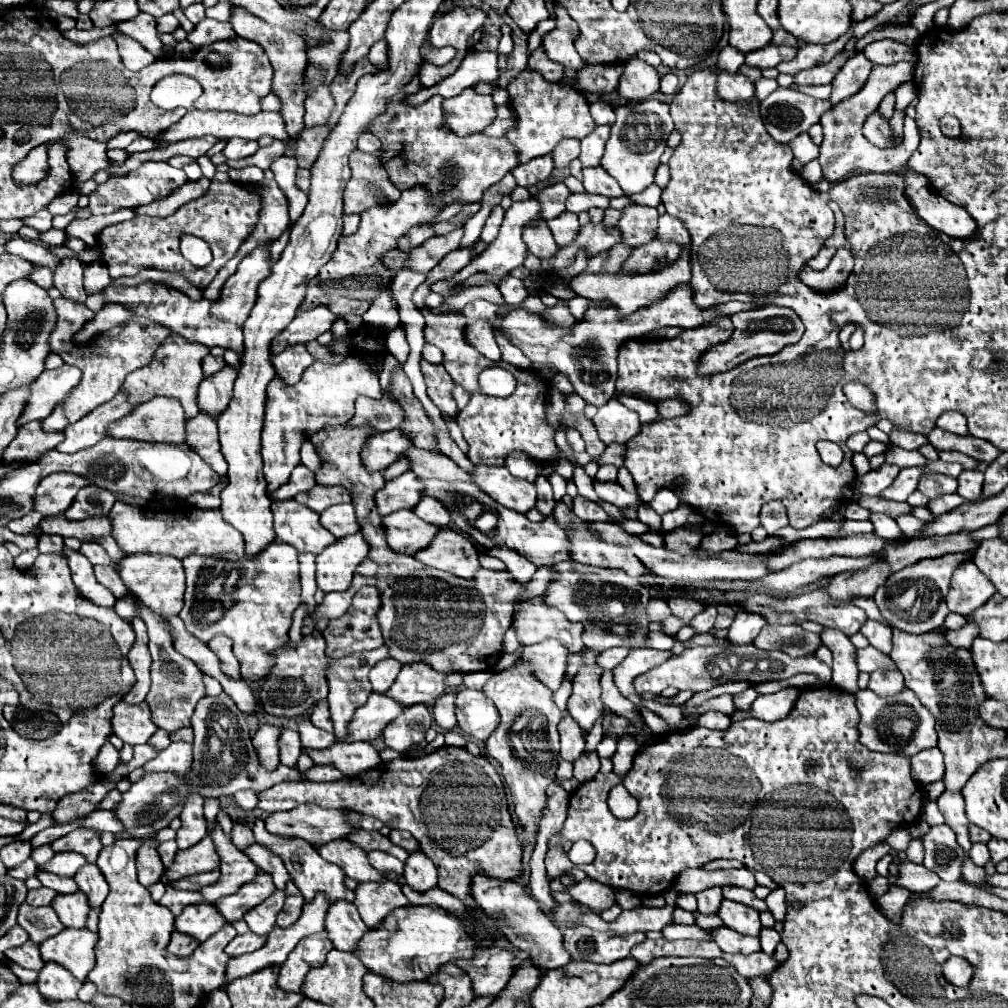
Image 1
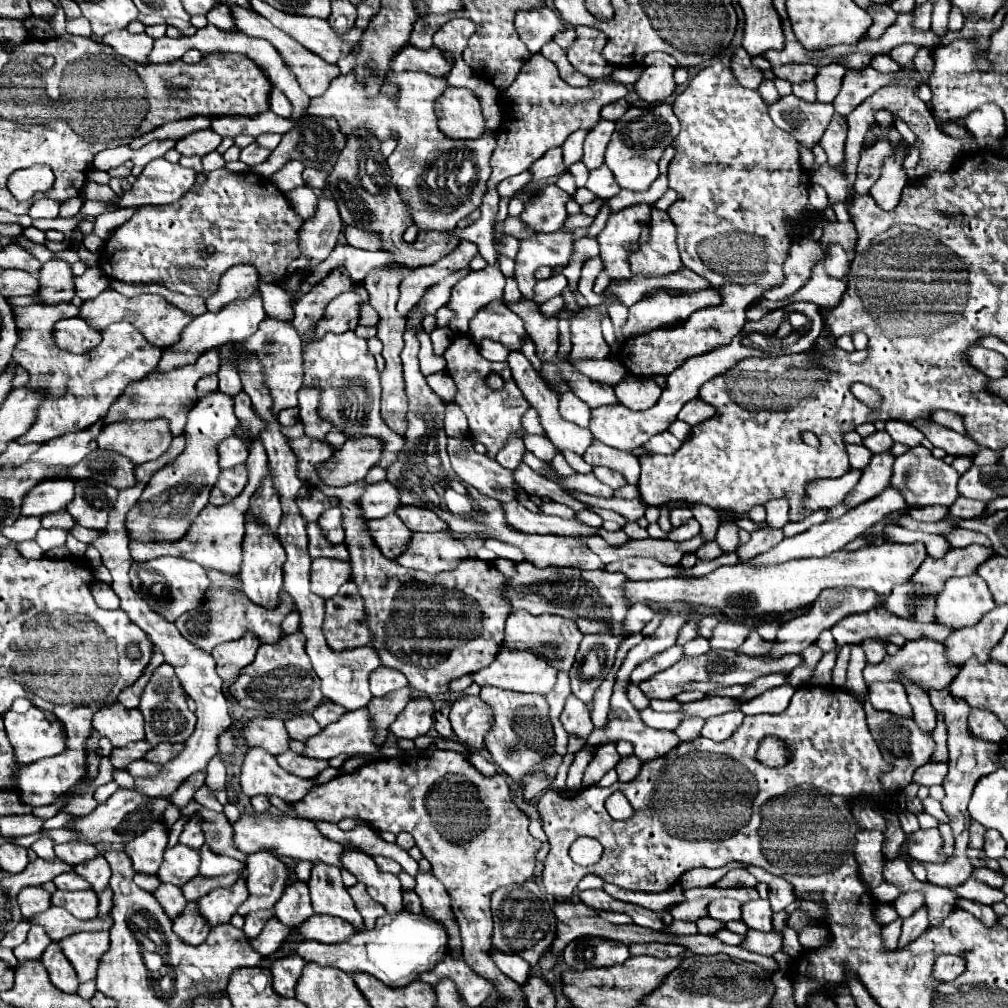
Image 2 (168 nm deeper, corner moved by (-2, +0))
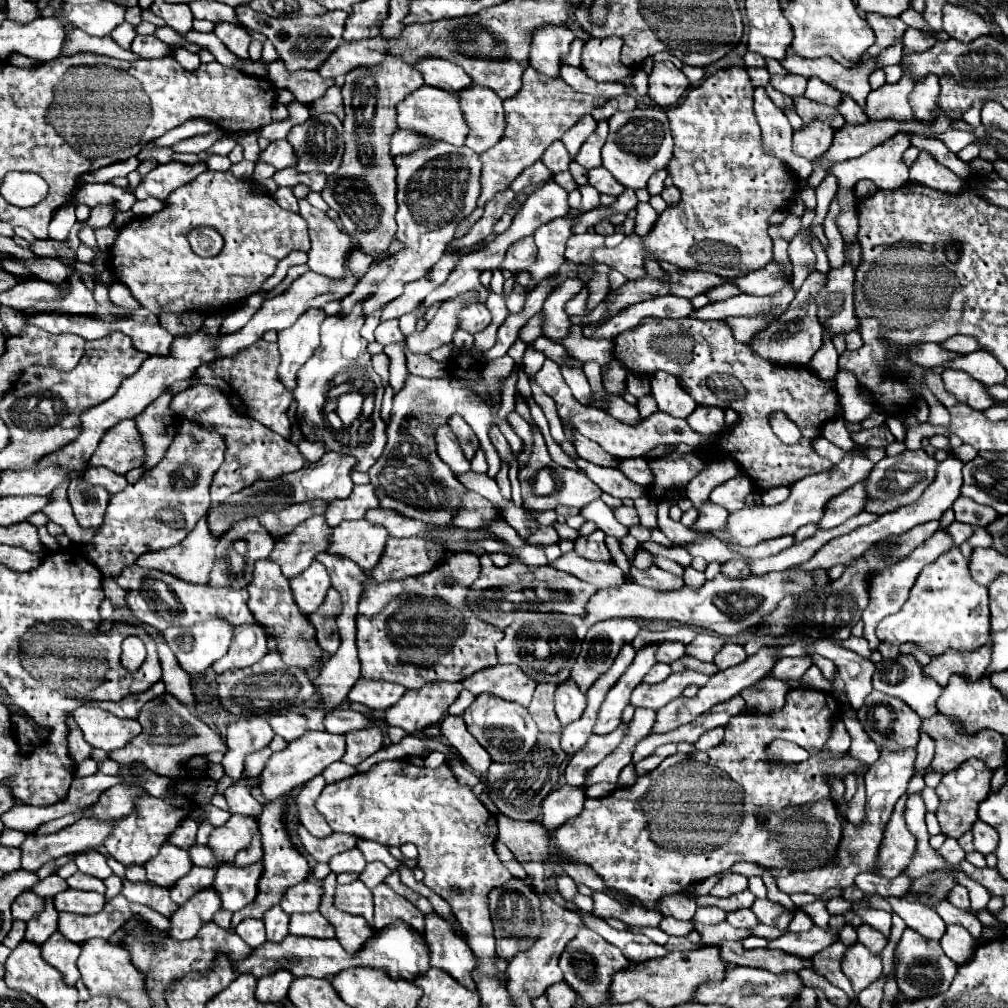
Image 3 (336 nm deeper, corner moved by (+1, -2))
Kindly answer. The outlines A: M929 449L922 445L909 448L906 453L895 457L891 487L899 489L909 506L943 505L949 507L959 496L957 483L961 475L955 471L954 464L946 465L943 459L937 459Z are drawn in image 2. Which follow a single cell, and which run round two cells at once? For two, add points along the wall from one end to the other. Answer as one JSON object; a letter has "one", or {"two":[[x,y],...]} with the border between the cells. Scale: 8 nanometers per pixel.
{"A":"one"}

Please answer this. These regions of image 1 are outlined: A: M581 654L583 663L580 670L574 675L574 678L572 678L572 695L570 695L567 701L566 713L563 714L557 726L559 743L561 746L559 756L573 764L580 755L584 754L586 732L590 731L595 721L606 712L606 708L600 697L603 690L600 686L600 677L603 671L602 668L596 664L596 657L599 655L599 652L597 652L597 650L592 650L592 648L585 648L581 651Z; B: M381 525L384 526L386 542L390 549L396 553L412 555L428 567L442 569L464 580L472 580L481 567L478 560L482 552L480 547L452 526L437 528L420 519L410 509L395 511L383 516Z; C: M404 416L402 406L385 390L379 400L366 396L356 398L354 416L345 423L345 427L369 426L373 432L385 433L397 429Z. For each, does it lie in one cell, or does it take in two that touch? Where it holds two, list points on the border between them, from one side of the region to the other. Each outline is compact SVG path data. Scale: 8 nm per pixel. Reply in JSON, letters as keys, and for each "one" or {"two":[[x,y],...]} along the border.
{"A":{"two":[[565,713],[576,722],[585,732]]},"B":{"two":[[439,528],[430,543],[414,555]]},"C":"one"}

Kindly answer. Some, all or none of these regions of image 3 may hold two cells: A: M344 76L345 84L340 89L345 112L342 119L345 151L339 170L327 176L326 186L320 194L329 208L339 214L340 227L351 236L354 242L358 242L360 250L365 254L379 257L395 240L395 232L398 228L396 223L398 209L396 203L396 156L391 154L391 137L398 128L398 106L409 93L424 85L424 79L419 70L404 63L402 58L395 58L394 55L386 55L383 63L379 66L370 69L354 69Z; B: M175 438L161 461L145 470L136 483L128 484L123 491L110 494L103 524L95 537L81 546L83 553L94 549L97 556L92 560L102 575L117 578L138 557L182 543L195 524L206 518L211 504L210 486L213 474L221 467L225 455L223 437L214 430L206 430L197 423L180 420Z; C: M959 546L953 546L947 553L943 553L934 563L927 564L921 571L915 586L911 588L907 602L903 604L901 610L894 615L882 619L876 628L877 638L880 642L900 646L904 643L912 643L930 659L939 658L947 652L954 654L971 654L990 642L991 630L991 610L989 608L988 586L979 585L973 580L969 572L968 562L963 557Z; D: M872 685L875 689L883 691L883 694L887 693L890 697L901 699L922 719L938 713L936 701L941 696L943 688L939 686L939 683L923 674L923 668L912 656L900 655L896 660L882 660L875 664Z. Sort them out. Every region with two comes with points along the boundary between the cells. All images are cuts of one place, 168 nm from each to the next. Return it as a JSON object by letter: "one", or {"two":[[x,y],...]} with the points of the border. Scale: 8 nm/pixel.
{"A":"one","B":"one","C":"one","D":"one"}

